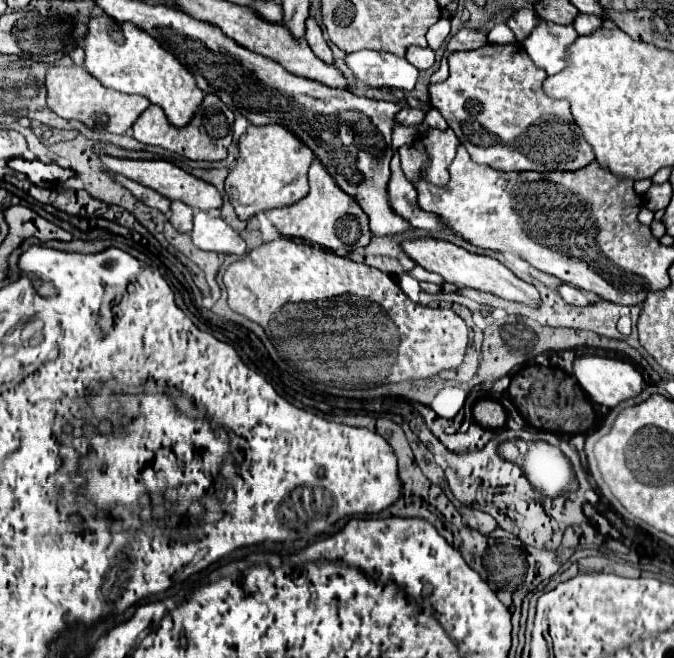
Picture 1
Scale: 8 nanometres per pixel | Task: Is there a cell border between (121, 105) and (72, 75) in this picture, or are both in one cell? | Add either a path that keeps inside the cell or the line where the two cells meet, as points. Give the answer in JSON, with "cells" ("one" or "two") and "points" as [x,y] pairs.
{"cells":"one","points":[[112,109]]}

